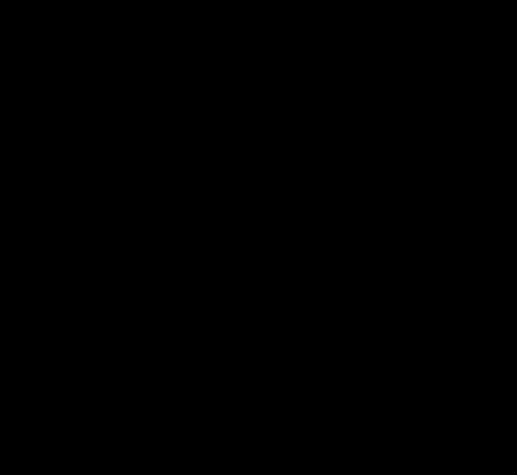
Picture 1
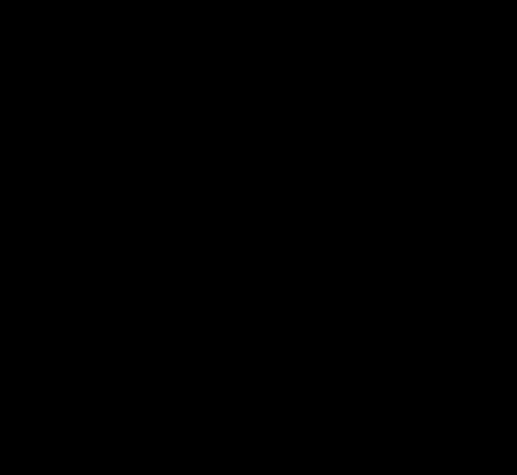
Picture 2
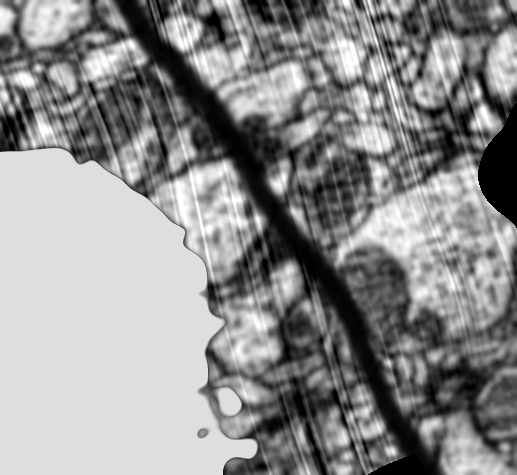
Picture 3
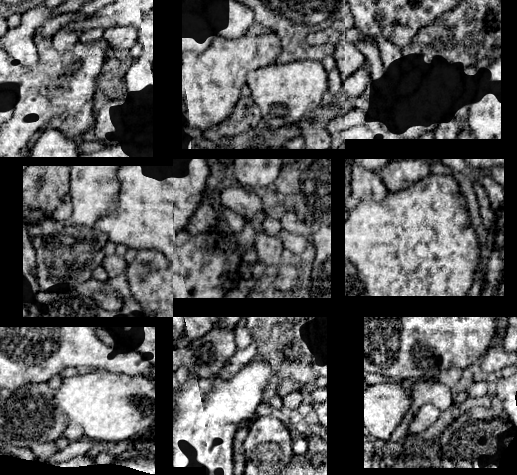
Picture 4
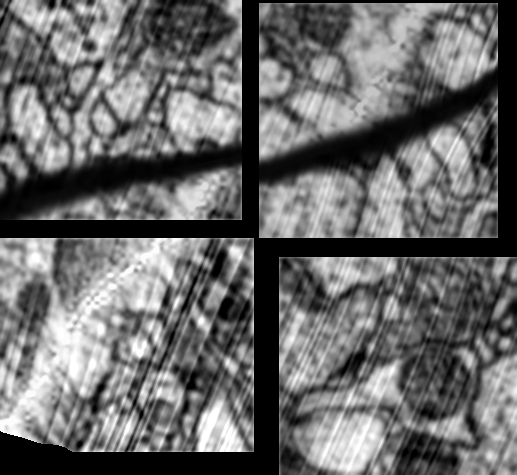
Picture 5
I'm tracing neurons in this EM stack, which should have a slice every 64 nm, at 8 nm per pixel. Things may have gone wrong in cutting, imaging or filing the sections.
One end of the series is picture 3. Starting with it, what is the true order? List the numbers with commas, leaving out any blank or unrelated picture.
3, 5, 4

